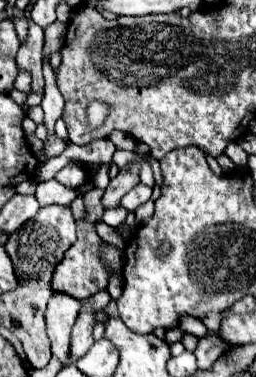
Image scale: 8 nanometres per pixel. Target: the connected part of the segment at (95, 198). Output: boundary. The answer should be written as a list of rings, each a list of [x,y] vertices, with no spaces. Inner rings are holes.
[[[94,188],[90,192],[84,194],[84,208],[86,208],[86,216],[82,220],[76,220],[76,242],[68,248],[68,252],[64,254],[64,260],[56,266],[56,272],[52,276],[52,290],[54,292],[64,292],[72,298],[78,298],[78,300],[86,300],[90,298],[92,294],[104,290],[108,286],[108,278],[110,278],[110,272],[100,256],[102,252],[102,238],[96,234],[94,226],[96,222],[102,220],[102,212],[104,212],[104,206],[102,206],[102,194],[104,190],[100,188]]]

